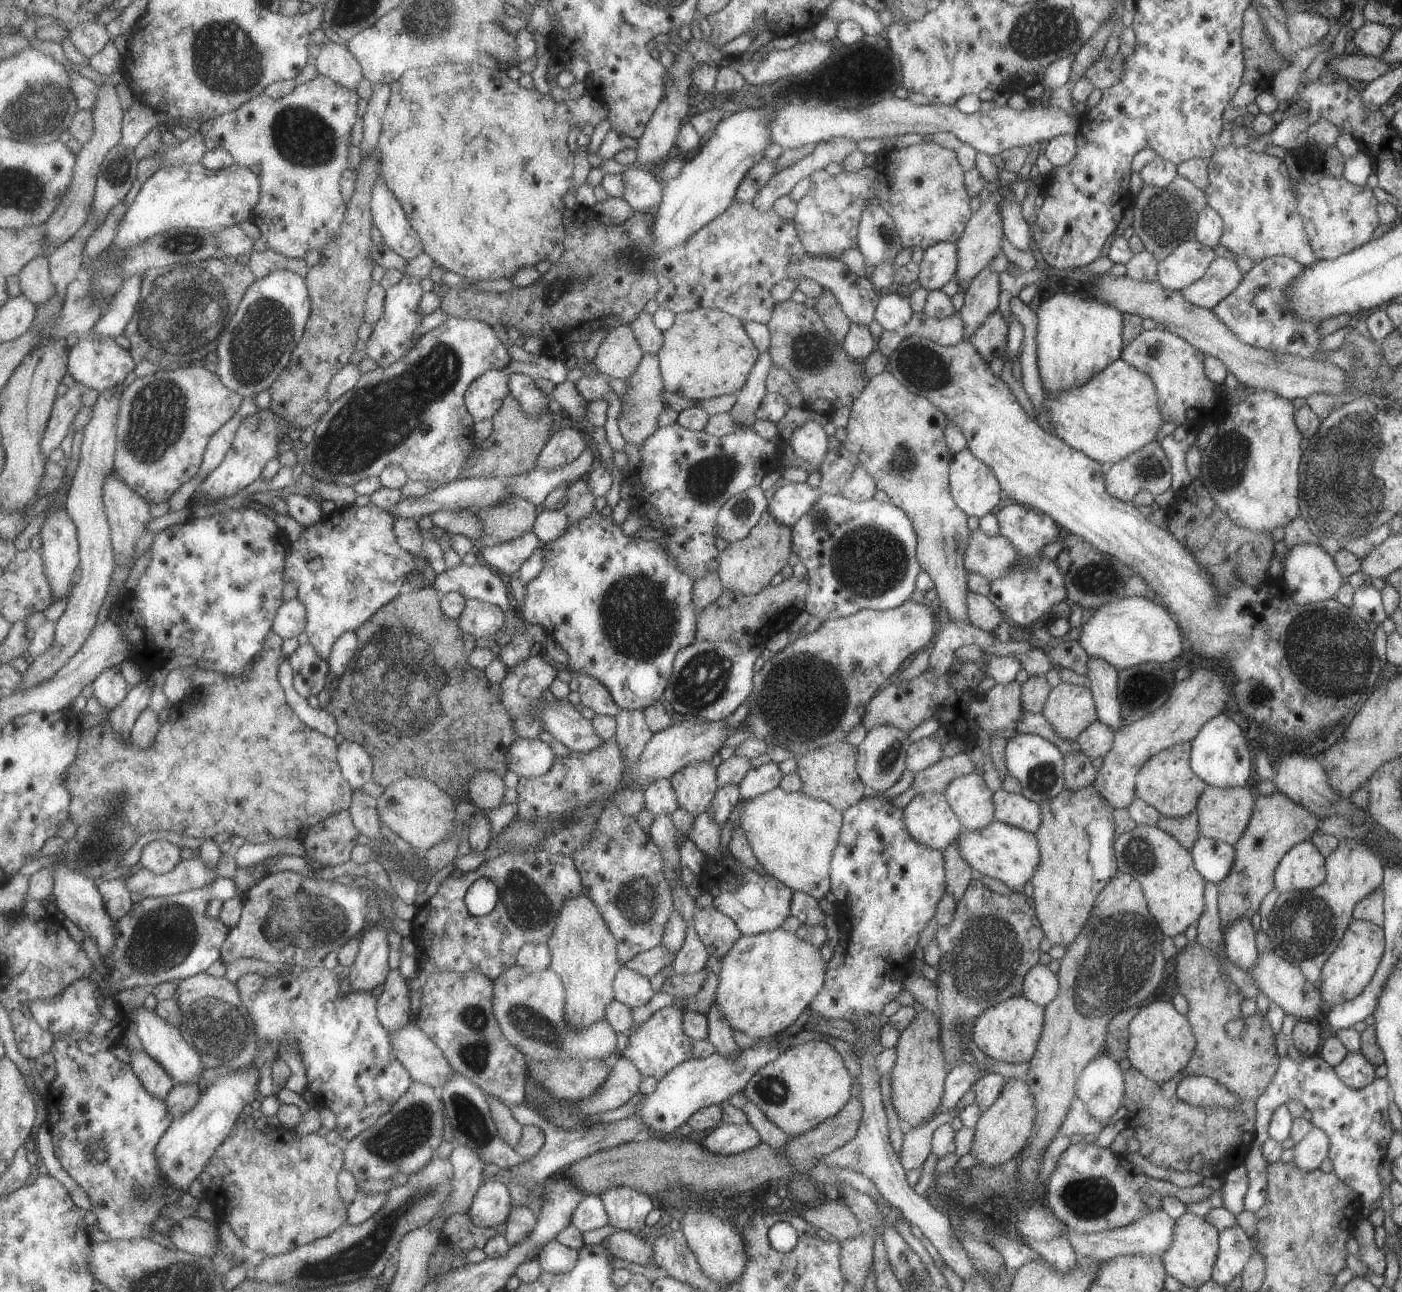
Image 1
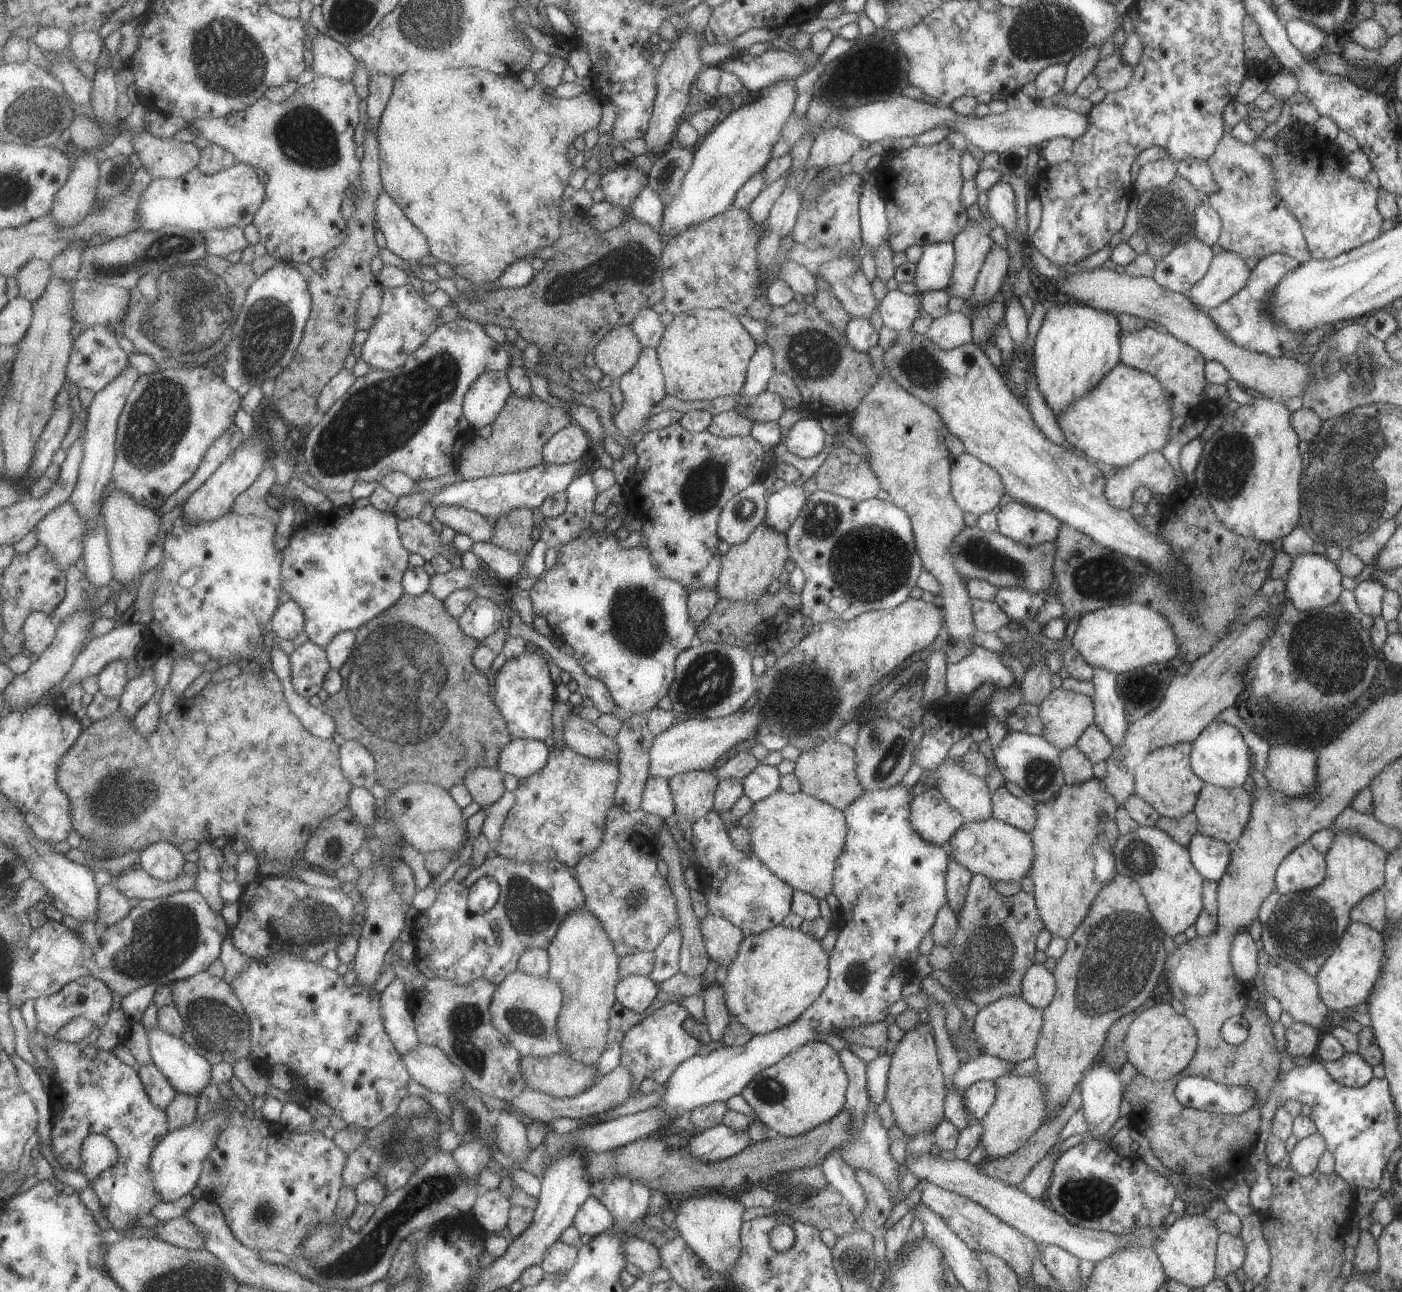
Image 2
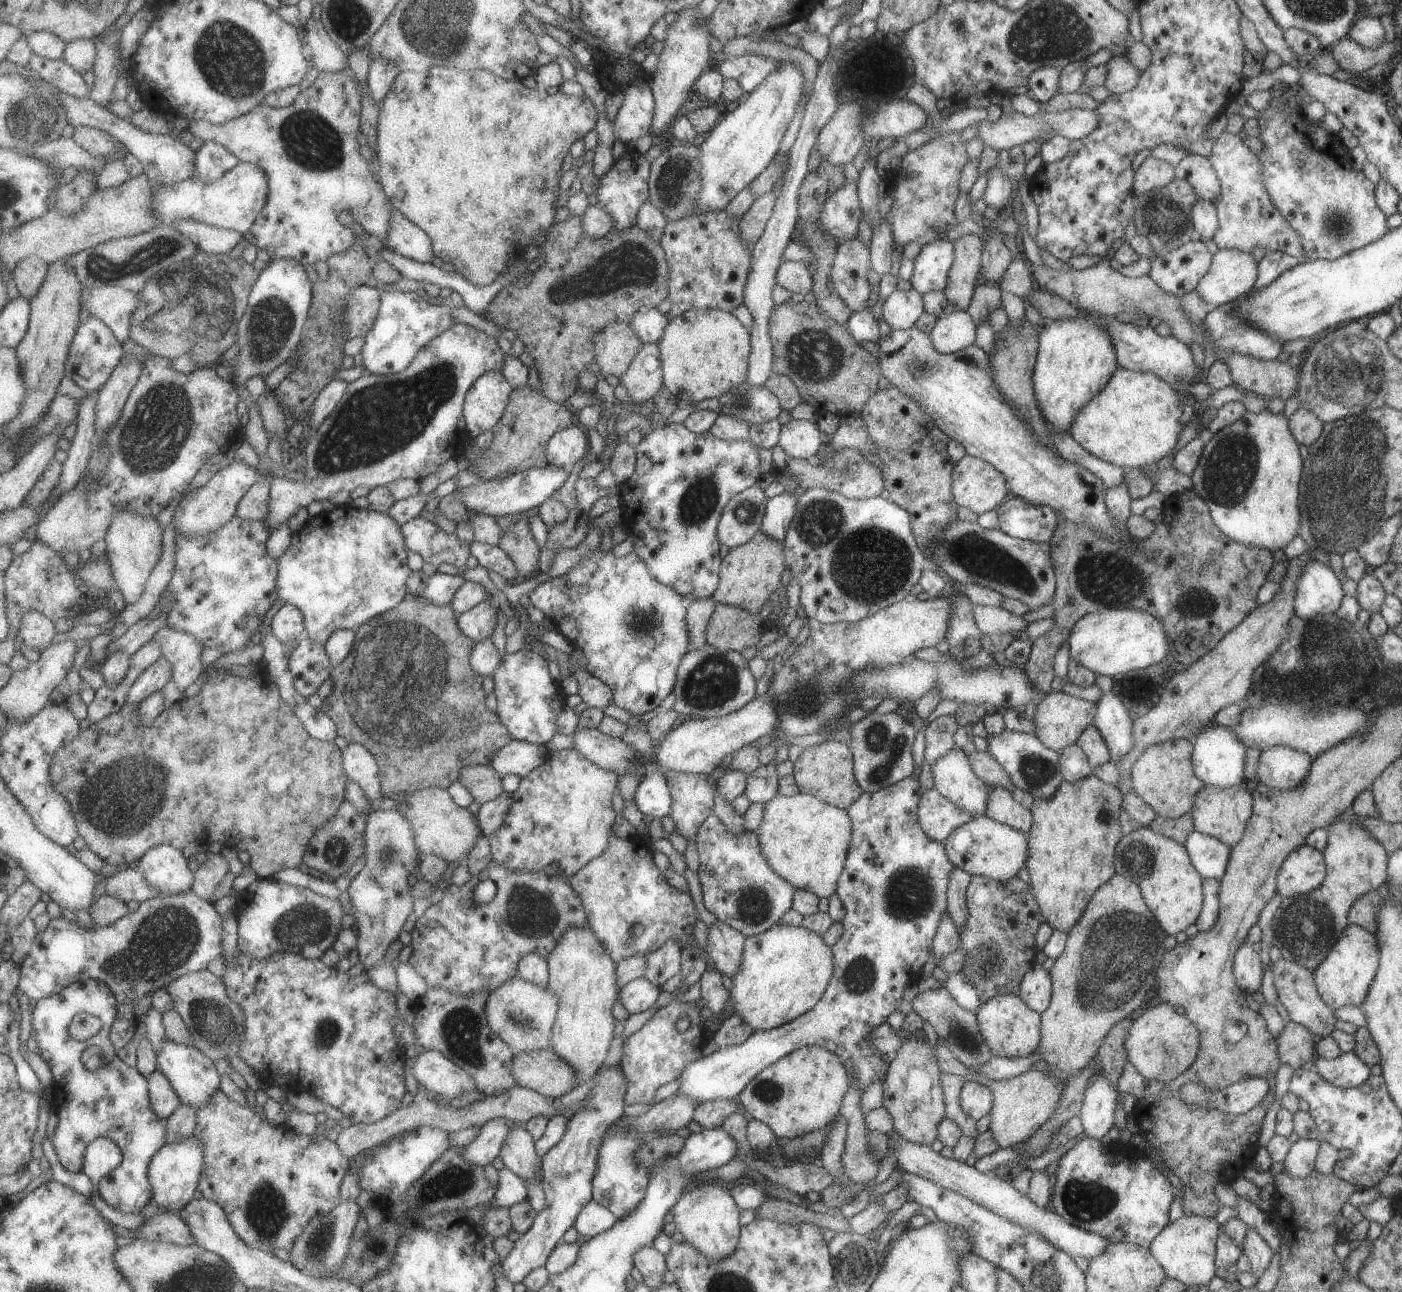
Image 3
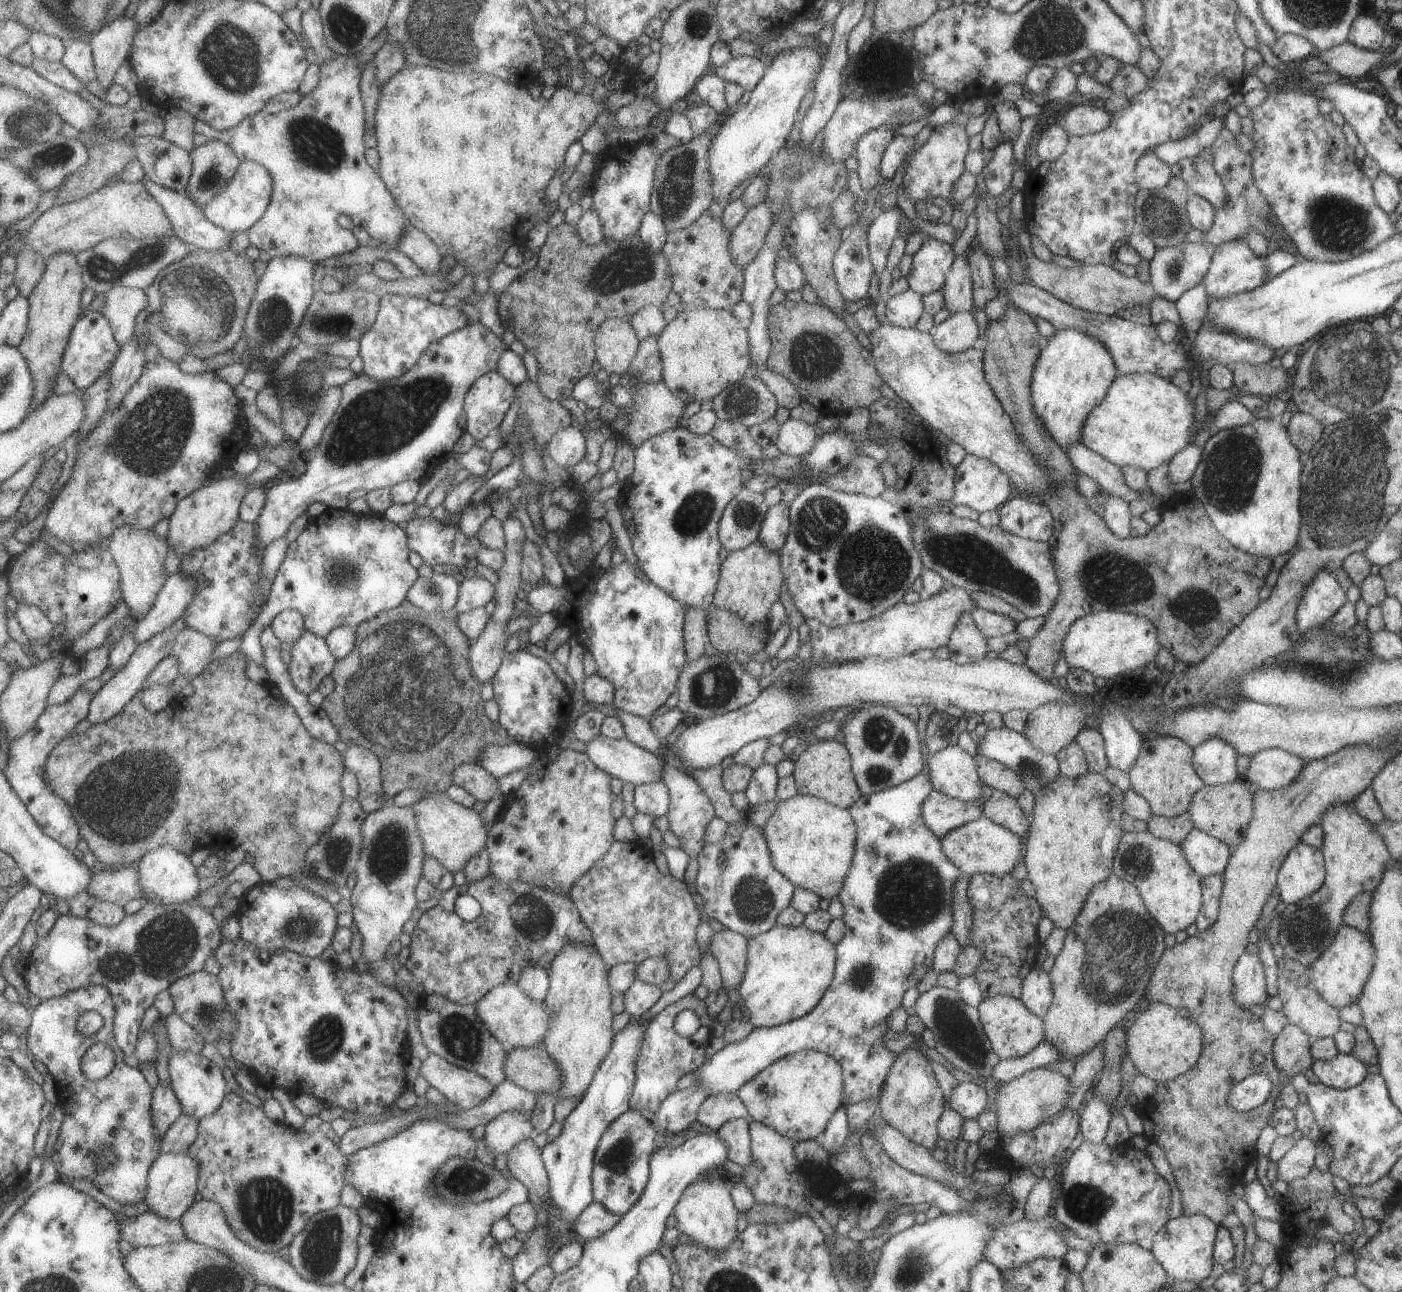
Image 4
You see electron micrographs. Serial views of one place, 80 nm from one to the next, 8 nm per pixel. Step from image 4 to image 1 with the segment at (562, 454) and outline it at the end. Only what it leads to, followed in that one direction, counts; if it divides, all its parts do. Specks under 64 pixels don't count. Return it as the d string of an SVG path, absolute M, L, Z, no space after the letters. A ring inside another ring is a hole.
M566 422L550 438L550 442L542 450L537 469L562 467L579 458L585 449L585 440L579 432L577 424Z

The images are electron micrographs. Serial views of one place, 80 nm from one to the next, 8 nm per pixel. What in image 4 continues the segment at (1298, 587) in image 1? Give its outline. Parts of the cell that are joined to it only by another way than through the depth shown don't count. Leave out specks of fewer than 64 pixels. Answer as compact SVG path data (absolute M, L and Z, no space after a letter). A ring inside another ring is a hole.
M1325 568L1316 573L1296 606L1296 627L1300 634L1325 625L1345 601L1345 591L1331 573Z

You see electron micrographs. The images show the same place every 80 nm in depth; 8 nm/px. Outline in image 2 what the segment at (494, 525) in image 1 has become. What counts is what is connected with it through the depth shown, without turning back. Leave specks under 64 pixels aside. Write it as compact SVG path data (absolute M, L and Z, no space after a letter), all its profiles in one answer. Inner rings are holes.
M523 507L500 516L495 521L492 542L512 553L531 558L536 541L533 538L538 511Z

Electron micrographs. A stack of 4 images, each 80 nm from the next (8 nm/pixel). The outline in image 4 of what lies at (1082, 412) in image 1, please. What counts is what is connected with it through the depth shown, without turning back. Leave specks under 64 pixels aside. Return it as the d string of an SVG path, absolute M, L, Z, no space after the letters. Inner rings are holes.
M1150 372L1121 374L1115 377L1103 400L1088 412L1081 427L1080 442L1119 468L1129 465L1142 468L1147 473L1151 468L1169 462L1177 452L1192 444L1197 432L1193 416L1193 401L1189 400L1186 392L1166 378Z

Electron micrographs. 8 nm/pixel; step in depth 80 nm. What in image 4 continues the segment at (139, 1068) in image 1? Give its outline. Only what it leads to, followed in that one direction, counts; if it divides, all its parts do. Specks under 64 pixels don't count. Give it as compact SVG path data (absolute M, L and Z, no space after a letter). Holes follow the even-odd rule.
M161 1082L154 1090L154 1125L158 1129L158 1136L163 1137L184 1113L182 1102L171 1087L166 1087Z

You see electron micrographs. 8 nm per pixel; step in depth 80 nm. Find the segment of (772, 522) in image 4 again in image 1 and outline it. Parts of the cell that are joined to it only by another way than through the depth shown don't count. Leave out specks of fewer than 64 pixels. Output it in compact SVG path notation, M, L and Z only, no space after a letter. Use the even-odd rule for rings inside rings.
M787 481L783 486L772 489L768 494L769 514L784 527L795 521L815 502L820 492L805 483Z

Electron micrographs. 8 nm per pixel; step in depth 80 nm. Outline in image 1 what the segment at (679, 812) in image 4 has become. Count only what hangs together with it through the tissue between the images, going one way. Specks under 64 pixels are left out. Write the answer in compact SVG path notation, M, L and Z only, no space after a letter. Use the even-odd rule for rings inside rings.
M700 761L678 770L669 782L676 796L678 808L697 816L706 812L717 786L716 769L709 761Z

